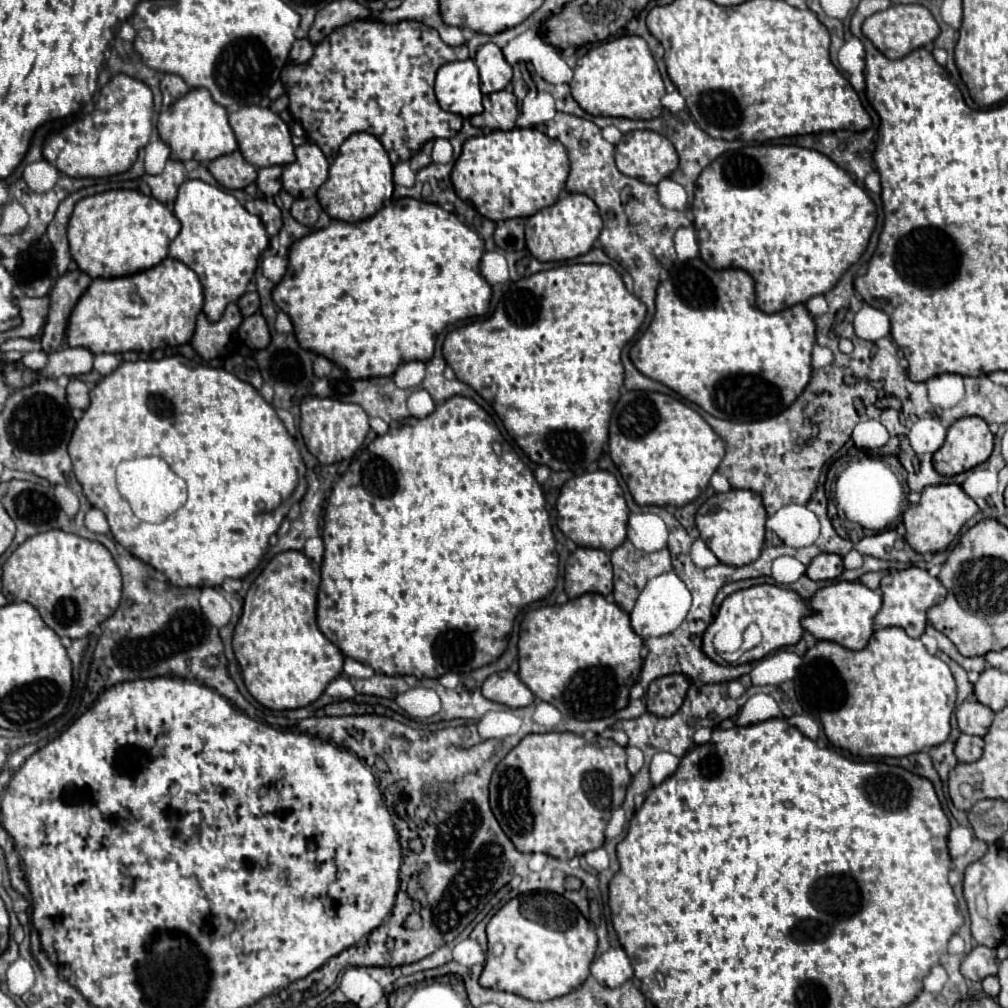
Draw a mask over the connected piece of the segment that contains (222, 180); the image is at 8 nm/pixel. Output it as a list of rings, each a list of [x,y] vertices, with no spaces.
[[[240,151],[210,161],[208,171],[226,189],[244,189],[256,181],[256,167],[250,165]]]

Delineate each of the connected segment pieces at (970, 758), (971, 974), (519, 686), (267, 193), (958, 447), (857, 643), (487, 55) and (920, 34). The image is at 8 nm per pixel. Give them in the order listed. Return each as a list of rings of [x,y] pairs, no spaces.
[[[960,735],[960,739],[956,741],[954,753],[958,757],[960,763],[974,763],[982,757],[982,749],[984,749],[984,741],[978,735]]]
[[[976,945],[962,961],[960,967],[962,975],[974,983],[980,983],[988,975],[998,973],[998,957],[996,949],[986,947],[986,945]]]
[[[508,669],[492,673],[484,681],[482,691],[486,699],[492,699],[506,707],[526,707],[534,703],[534,695],[530,697],[530,689],[520,681],[520,677],[514,671]]]
[[[272,165],[272,167],[258,169],[258,181],[256,181],[258,191],[260,191],[264,197],[274,197],[274,195],[278,195],[278,191],[282,189],[280,175],[282,175],[282,167],[280,167],[280,165]]]
[[[980,417],[958,419],[946,435],[944,445],[934,453],[934,467],[940,475],[958,475],[984,463],[994,449],[994,435]]]
[[[838,581],[822,587],[812,597],[812,615],[804,617],[804,629],[818,639],[840,643],[846,649],[864,649],[874,633],[874,617],[882,607],[882,595],[860,581]]]
[[[486,43],[476,53],[476,65],[480,71],[480,91],[494,93],[508,87],[512,81],[512,67],[502,55],[502,49],[494,43]]]
[[[890,5],[888,9],[870,15],[864,21],[862,31],[878,47],[882,55],[886,55],[888,59],[900,59],[910,51],[924,47],[926,43],[932,43],[938,37],[940,27],[932,13],[922,5]]]

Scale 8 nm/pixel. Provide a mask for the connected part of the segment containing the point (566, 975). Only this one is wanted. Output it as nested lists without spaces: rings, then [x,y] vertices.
[[[546,893],[546,897],[514,897],[510,899],[488,923],[488,959],[480,975],[480,985],[498,991],[512,991],[530,1001],[550,1001],[560,995],[582,987],[590,975],[590,963],[596,953],[596,933],[590,929],[586,917],[578,907],[558,893]]]

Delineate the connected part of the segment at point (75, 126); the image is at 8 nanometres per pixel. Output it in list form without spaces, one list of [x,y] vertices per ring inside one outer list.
[[[114,75],[90,111],[60,133],[48,137],[44,159],[68,177],[110,177],[130,169],[138,151],[148,145],[152,135],[152,91],[144,81],[128,75]]]

